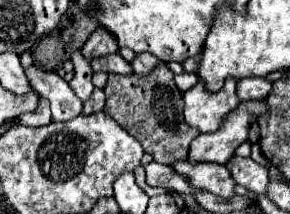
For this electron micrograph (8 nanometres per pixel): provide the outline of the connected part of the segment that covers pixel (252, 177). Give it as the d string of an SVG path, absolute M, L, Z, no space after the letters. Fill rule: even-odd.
M233 156L231 160L227 160L225 166L227 166L227 170L231 172L231 176L233 176L233 180L237 184L245 186L247 190L255 192L257 196L265 196L267 194L267 186L269 186L267 168L257 164L253 158Z

